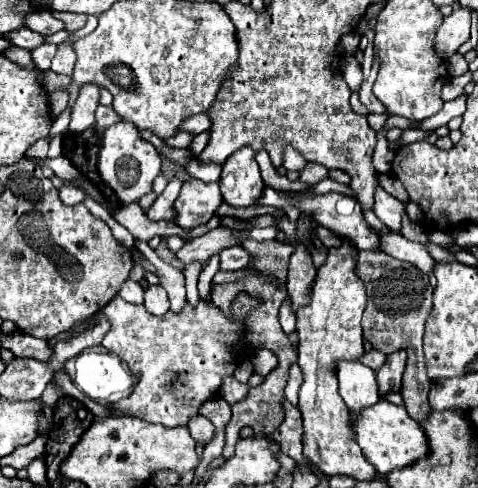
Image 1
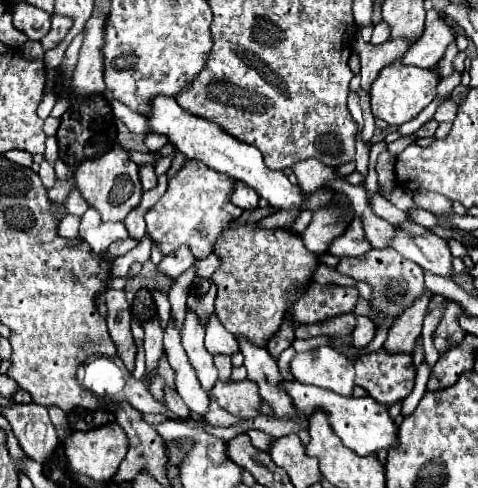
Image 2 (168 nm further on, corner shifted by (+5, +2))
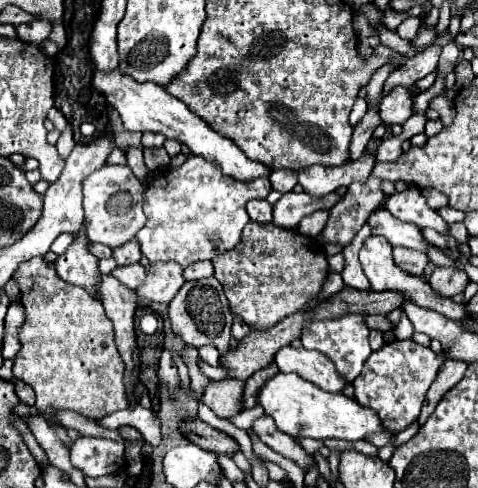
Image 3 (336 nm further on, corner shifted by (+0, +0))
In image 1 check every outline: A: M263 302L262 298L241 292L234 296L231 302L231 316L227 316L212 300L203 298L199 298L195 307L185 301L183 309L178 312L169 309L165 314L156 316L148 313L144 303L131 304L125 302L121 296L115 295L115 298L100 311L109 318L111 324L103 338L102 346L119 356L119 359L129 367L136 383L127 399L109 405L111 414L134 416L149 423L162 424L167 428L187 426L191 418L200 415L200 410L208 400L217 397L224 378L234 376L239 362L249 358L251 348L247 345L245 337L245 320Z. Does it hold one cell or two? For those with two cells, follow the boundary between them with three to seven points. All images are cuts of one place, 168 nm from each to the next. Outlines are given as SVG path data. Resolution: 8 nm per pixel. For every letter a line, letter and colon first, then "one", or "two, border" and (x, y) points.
A: one

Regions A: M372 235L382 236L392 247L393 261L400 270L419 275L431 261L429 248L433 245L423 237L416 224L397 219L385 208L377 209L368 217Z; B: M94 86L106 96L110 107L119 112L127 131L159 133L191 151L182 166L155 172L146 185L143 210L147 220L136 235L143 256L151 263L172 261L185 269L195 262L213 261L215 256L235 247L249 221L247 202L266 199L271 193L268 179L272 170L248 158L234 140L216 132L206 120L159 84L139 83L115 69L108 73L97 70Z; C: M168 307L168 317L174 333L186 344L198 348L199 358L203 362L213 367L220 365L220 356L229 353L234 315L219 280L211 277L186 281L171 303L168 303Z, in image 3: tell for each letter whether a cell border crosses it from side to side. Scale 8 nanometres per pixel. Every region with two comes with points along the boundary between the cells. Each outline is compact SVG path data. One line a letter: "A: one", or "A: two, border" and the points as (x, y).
A: two, border (392, 247), (409, 247), (428, 255)
B: two, border (191, 154), (200, 155), (225, 175), (240, 182), (267, 179)
C: two, border (198, 348), (201, 345), (210, 343), (220, 355)

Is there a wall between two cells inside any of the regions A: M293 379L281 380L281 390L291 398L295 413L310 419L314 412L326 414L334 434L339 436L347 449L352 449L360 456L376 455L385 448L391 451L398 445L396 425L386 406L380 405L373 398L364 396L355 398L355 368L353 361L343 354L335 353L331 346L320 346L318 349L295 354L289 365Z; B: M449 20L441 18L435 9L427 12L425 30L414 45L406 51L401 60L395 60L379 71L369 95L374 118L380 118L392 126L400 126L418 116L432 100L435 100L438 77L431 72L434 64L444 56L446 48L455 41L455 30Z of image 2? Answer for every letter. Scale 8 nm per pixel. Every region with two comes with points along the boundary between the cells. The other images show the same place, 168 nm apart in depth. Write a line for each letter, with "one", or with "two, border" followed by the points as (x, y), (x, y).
A: two, border (293, 379), (303, 383), (326, 387), (341, 395), (351, 396)
B: two, border (401, 60), (405, 65), (430, 69)

